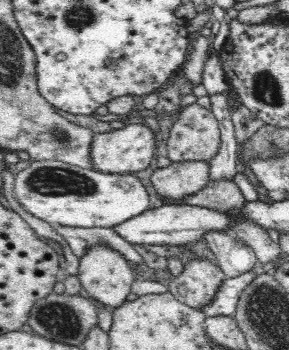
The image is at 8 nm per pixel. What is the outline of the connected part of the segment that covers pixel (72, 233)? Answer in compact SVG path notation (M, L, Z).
M52 226L54 231L66 239L66 243L69 243L71 250L76 257L80 258L84 255L84 251L90 247L90 245L96 245L96 243L105 243L119 251L129 261L133 263L145 263L142 256L134 249L128 240L122 237L114 228L103 227L72 227L72 226Z

